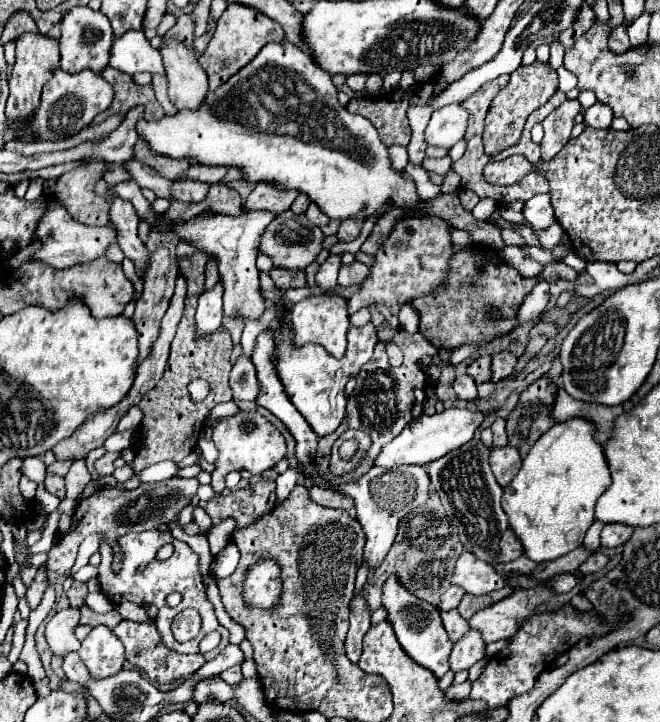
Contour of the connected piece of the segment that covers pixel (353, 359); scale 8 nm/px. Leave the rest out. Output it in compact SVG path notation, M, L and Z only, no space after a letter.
M280 311L276 313L276 325L272 327L274 335L274 355L272 355L272 365L286 389L286 395L290 401L296 405L296 409L304 415L308 425L314 429L316 435L324 437L328 433L334 433L344 419L348 397L344 395L344 385L348 383L350 377L356 377L358 371L368 359L372 357L374 345L378 343L376 337L376 327L373 323L368 323L366 327L352 327L348 333L348 349L344 357L338 361L333 358L321 345L306 343L306 345L294 345L294 329L288 321L288 313Z

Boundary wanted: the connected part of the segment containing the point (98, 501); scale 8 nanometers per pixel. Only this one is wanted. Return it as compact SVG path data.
M172 477L172 479L160 481L160 483L140 483L136 489L100 489L100 491L96 491L92 497L78 503L78 507L72 515L72 523L70 523L68 543L54 543L54 547L48 552L46 561L48 571L54 571L58 575L70 575L72 565L76 561L78 547L88 535L98 535L100 543L110 543L112 547L116 547L118 537L122 537L130 531L160 529L160 525L164 525L176 539L184 541L186 533L182 531L176 517L186 505L190 505L198 487L200 487L200 483L194 477L192 479Z

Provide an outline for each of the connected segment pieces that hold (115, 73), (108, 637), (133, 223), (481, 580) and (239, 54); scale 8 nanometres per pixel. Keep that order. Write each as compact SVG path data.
M114 67L104 69L102 77L114 87L114 101L104 113L100 113L90 123L90 127L100 125L110 115L124 115L134 105L144 105L146 107L146 121L158 121L158 119L164 117L164 111L162 111L160 103L156 101L152 85L136 85L134 79L128 73L122 73Z
M96 625L82 641L80 657L92 679L106 679L124 669L124 645L106 625Z
M114 197L110 201L110 219L112 219L112 227L116 229L116 241L120 249L124 251L126 257L134 261L138 275L142 275L148 263L148 251L136 235L138 215L134 211L134 205L130 201Z
M466 551L460 555L460 559L456 563L452 583L464 587L466 593L484 595L484 593L502 589L506 585L506 579L502 575L498 575L492 565L472 557L472 553Z
M228 3L226 11L218 19L218 27L216 27L216 33L214 33L212 41L208 43L206 51L198 59L200 65L202 65L202 69L208 73L210 91L214 91L220 85L224 85L248 61L252 61L252 57L256 57L256 53L268 41L282 41L282 39L284 39L284 31L280 29L280 23L272 21L270 17L266 17L264 13L260 13L254 7L240 5L240 3Z

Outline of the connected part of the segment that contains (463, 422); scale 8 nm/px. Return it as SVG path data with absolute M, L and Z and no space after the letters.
M446 409L444 413L436 413L436 415L420 415L416 421L412 421L412 425L404 427L404 433L400 433L400 437L394 437L388 445L384 445L374 465L380 465L380 467L428 465L430 461L436 461L444 457L446 453L468 443L476 427L480 427L482 419L484 419L484 413L472 413L468 409Z

